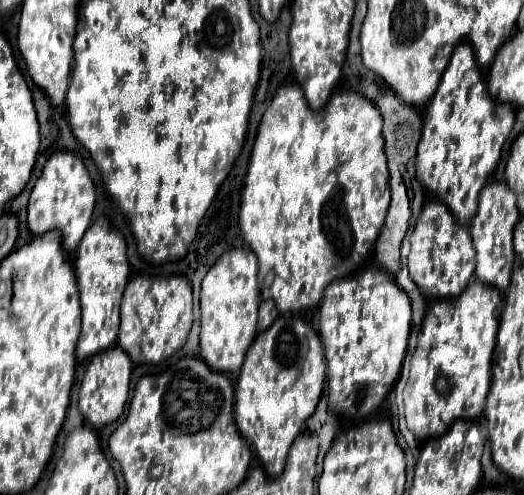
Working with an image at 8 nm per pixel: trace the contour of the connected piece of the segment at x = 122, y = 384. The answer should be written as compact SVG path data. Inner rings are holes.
M113 347L109 351L103 351L103 353L91 357L83 383L81 383L81 389L79 389L77 407L93 429L101 429L109 423L115 423L123 415L127 395L129 395L131 369L133 369L131 359L127 359L127 355L123 355L123 351L119 351L119 347Z

